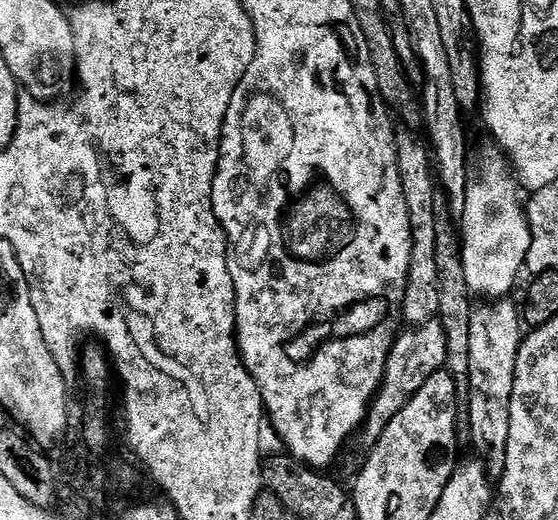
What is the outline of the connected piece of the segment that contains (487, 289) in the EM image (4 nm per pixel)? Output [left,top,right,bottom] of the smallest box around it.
[461,147,531,299]

